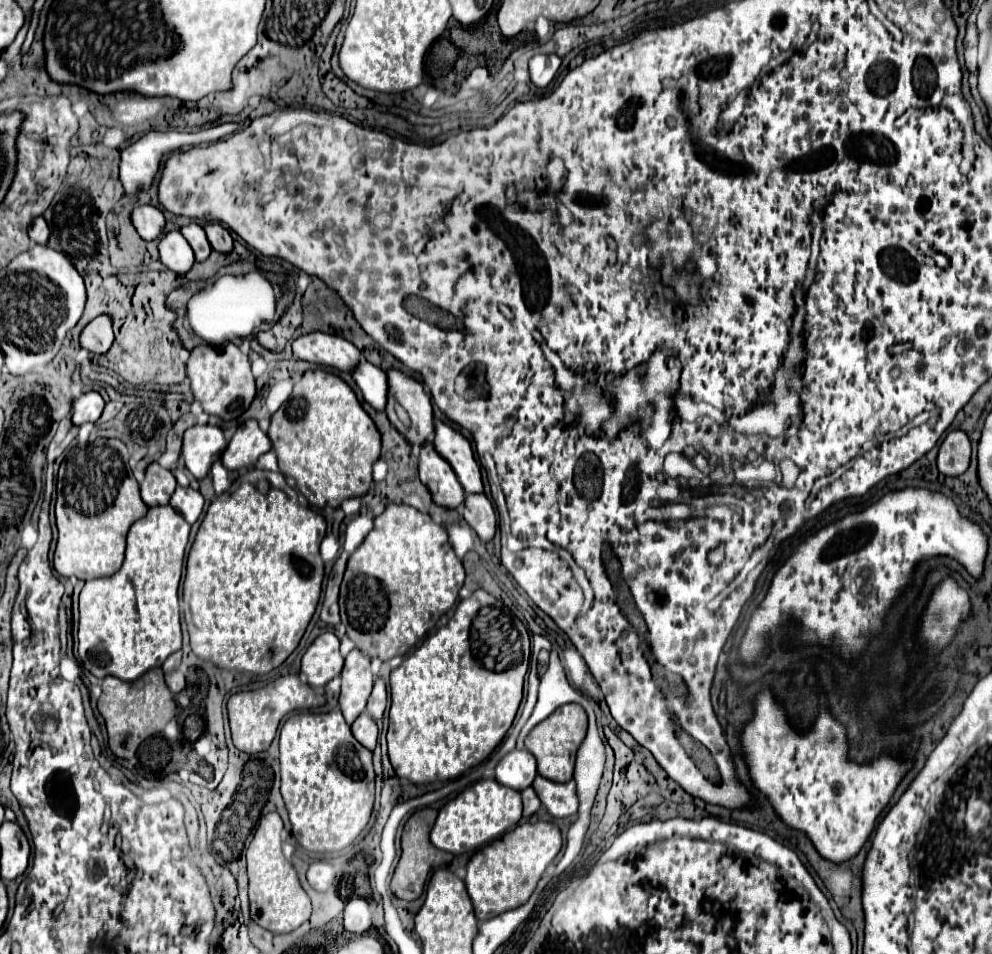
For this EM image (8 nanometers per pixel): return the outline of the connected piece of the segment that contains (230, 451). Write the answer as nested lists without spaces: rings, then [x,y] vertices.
[[[247,420],[237,428],[221,460],[227,470],[239,470],[253,466],[257,458],[269,450],[271,450],[269,436],[261,432],[257,420]]]

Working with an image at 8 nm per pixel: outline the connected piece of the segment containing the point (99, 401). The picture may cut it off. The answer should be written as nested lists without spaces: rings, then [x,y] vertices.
[[[91,390],[91,392],[85,392],[81,394],[77,400],[73,400],[73,416],[71,416],[71,422],[75,426],[81,426],[83,422],[95,422],[101,412],[103,412],[103,398],[99,392]]]

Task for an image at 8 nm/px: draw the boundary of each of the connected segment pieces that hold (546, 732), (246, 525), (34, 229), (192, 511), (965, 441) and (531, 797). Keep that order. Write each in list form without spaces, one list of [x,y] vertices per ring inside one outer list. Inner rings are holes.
[[[565,704],[557,708],[549,718],[539,722],[525,738],[525,748],[537,760],[537,772],[553,782],[569,782],[573,778],[575,754],[587,732],[587,714],[579,704]]]
[[[249,468],[239,476],[227,492],[211,502],[187,556],[181,608],[193,652],[219,668],[251,674],[269,674],[283,664],[299,646],[321,596],[325,572],[319,544],[323,536],[325,518],[299,504],[297,492],[281,472]]]
[[[39,216],[33,220],[33,224],[29,226],[29,238],[37,244],[47,244],[47,238],[49,238],[49,228],[47,228],[47,222]]]
[[[177,486],[175,494],[173,494],[173,498],[171,498],[171,506],[173,506],[189,524],[195,524],[195,520],[201,516],[201,510],[203,510],[203,496],[201,496],[199,490]]]
[[[953,430],[945,436],[939,456],[937,468],[945,476],[961,476],[969,468],[971,460],[971,442],[963,430]]]
[[[525,788],[525,790],[521,792],[521,796],[523,796],[523,816],[529,818],[529,816],[535,814],[535,812],[539,810],[539,806],[541,806],[539,796],[535,794],[533,788]]]

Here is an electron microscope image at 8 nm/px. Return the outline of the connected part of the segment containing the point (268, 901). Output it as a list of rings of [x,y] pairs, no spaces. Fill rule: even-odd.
[[[277,812],[261,816],[255,838],[247,850],[249,876],[249,912],[251,920],[273,934],[285,934],[299,928],[311,916],[311,902],[299,884],[293,864],[283,856],[283,820]]]

